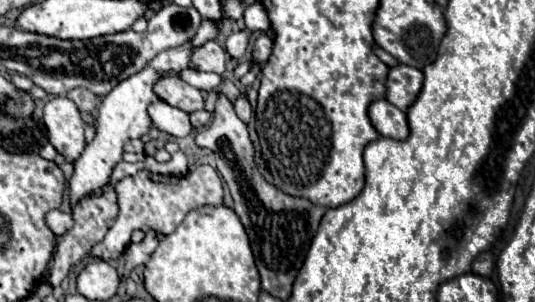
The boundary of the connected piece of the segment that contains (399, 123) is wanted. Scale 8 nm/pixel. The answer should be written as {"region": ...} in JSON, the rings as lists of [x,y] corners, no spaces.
{"region":[[[386,99],[370,105],[370,121],[382,137],[390,137],[396,141],[408,139],[408,119],[404,111],[400,111]]]}

